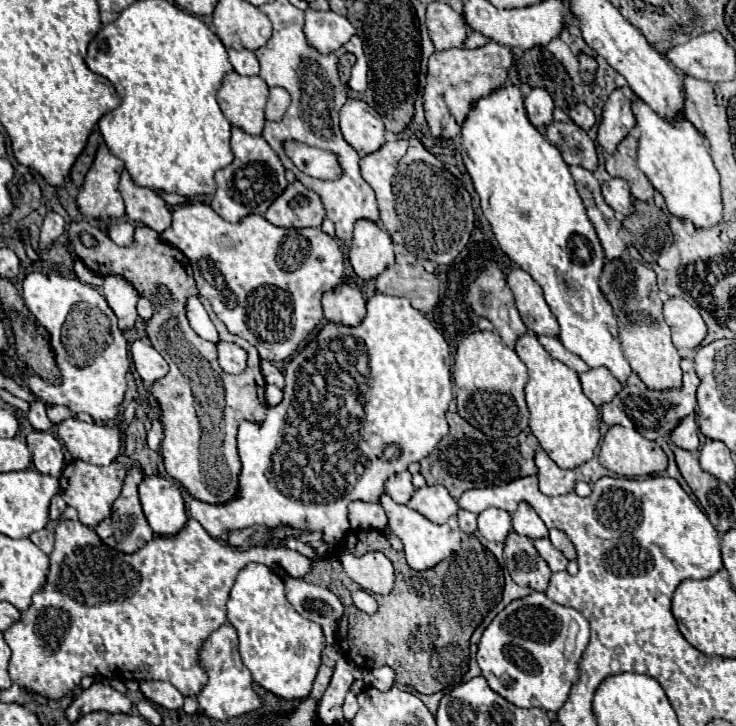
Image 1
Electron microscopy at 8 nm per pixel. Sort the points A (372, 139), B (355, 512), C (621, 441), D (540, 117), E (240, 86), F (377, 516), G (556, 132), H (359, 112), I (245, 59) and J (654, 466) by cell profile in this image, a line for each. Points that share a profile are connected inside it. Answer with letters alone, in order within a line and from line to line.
A H
B F
C J
D
E
G
I

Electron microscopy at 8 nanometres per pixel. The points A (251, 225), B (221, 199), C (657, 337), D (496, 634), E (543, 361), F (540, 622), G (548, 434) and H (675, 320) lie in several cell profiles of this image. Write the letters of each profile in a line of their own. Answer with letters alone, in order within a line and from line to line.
A
B
C
D F
E G
H

